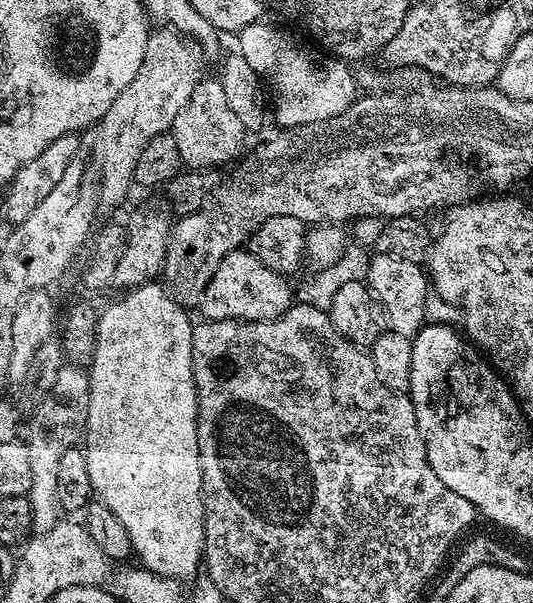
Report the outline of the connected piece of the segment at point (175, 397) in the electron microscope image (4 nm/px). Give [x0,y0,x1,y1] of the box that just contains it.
[84,281,206,579]

